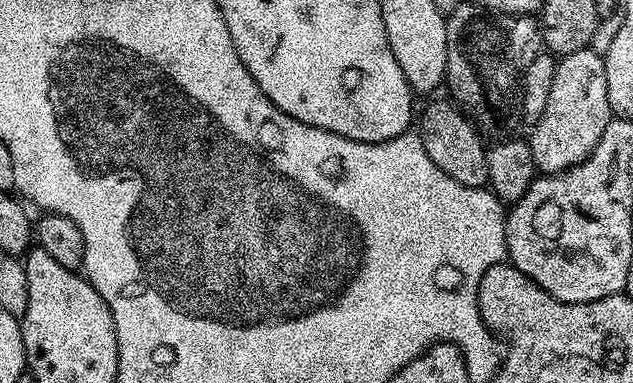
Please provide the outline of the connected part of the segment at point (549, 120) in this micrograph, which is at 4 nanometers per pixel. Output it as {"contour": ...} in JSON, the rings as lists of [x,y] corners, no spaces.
{"contour":[[[593,48],[565,55],[558,62],[556,76],[552,76],[552,92],[544,116],[533,123],[531,130],[534,131],[528,135],[535,167],[542,174],[571,170],[600,144],[600,136],[604,136],[604,128],[608,128],[611,117],[605,57]]]}

